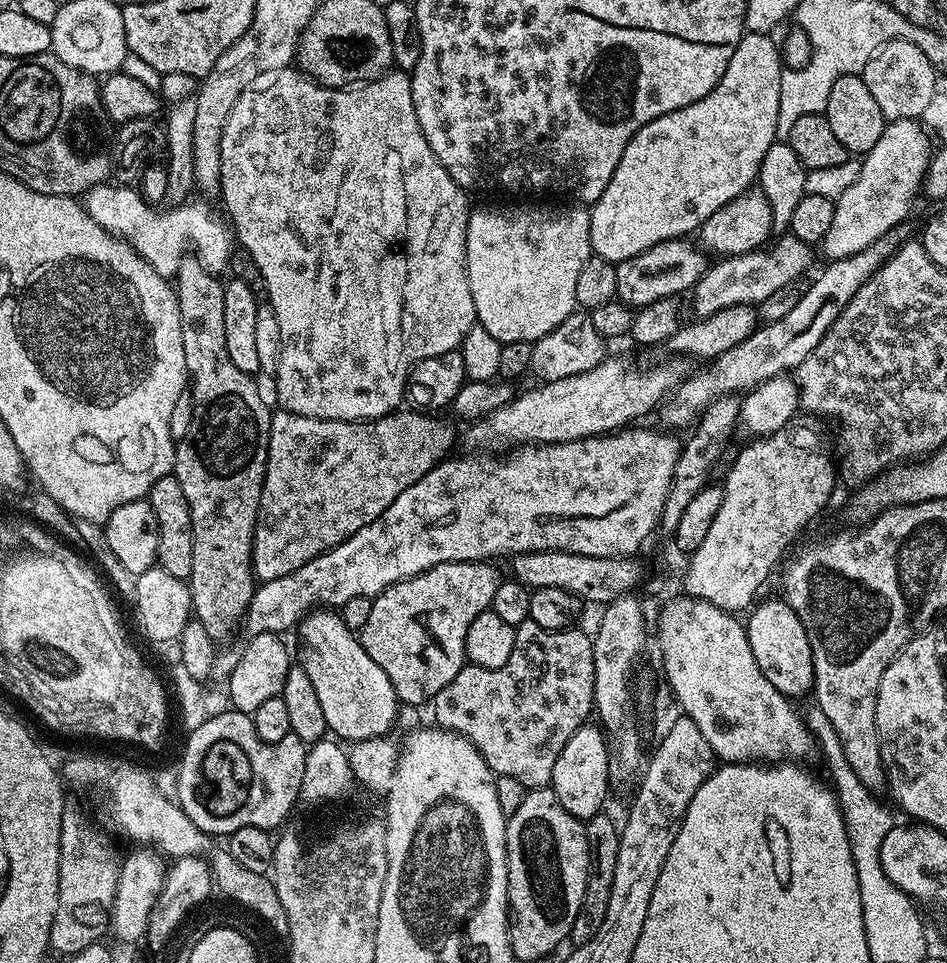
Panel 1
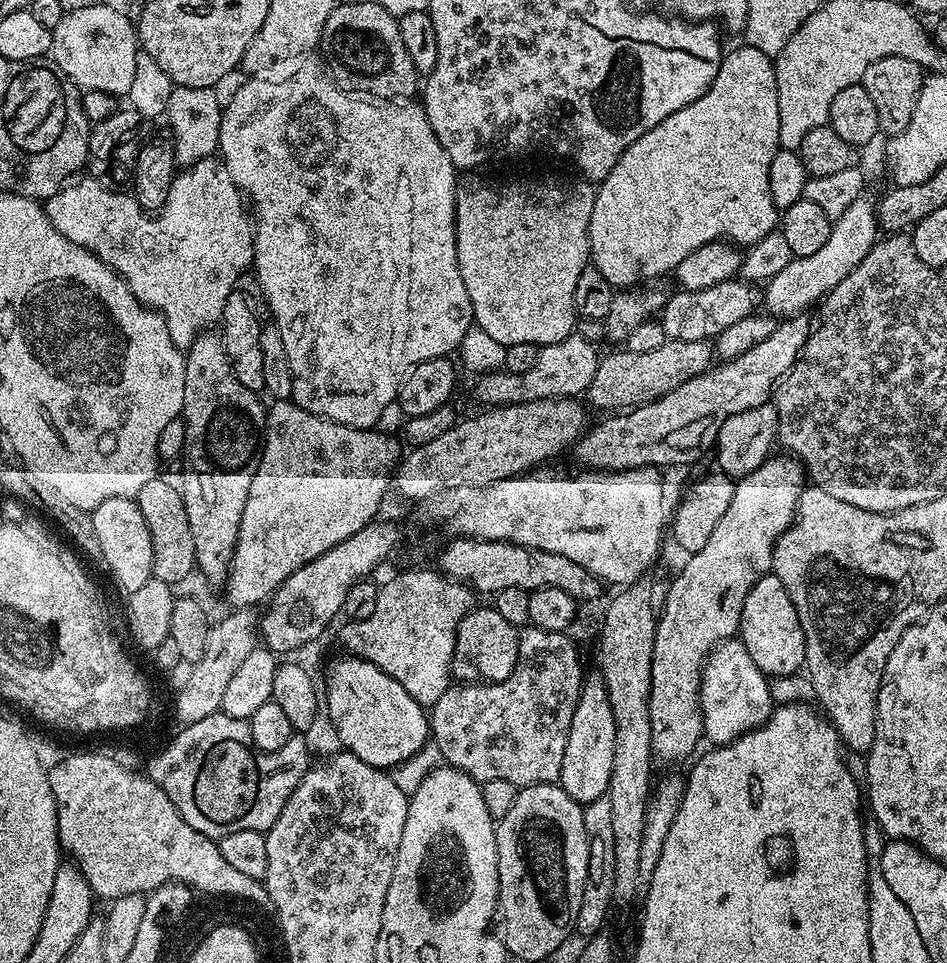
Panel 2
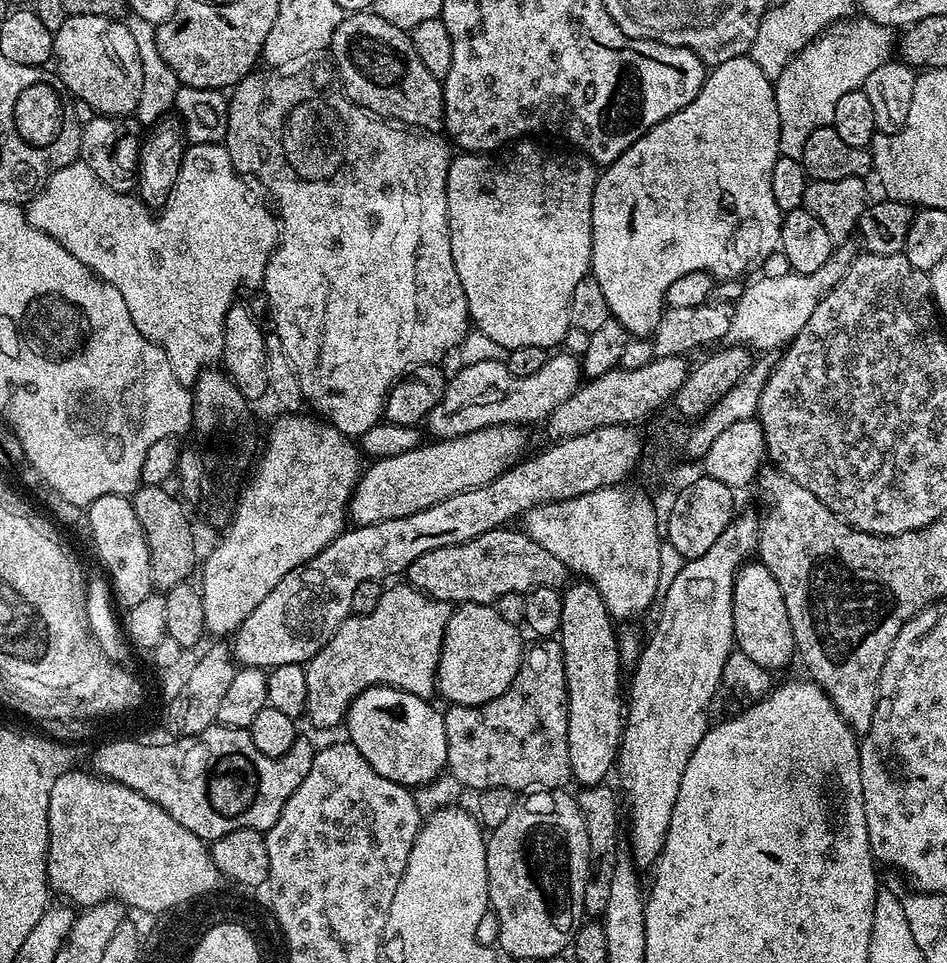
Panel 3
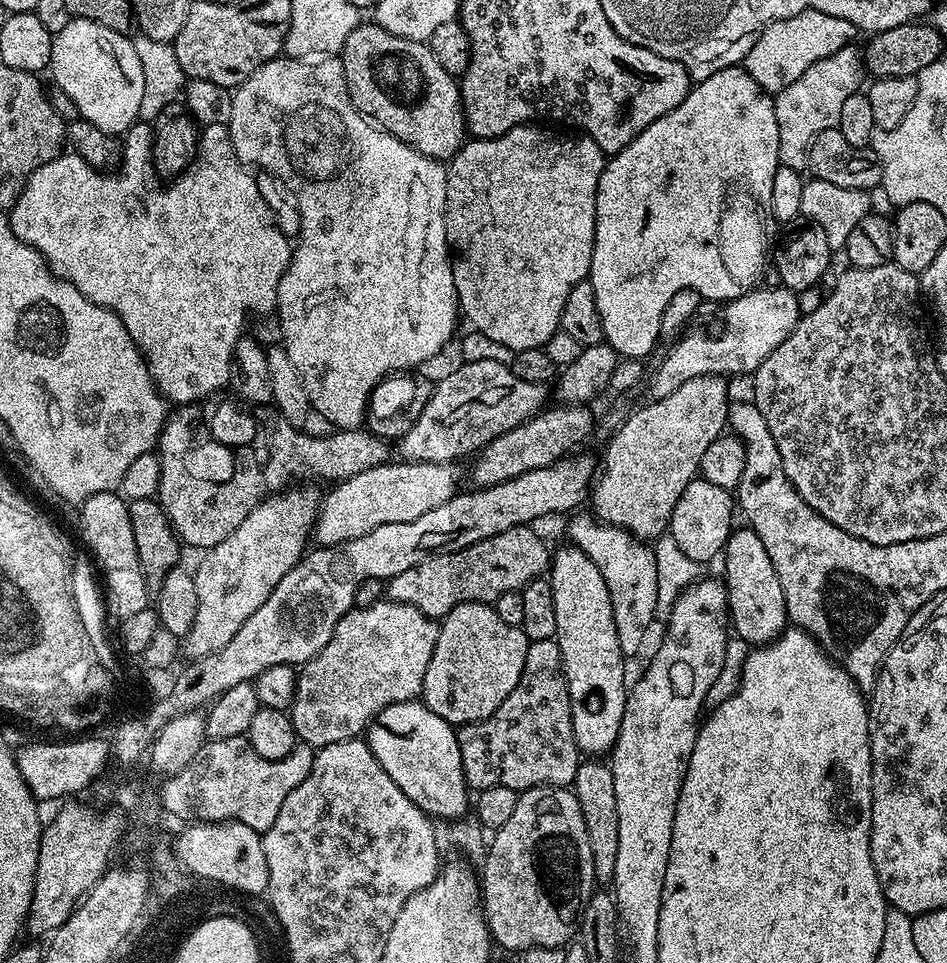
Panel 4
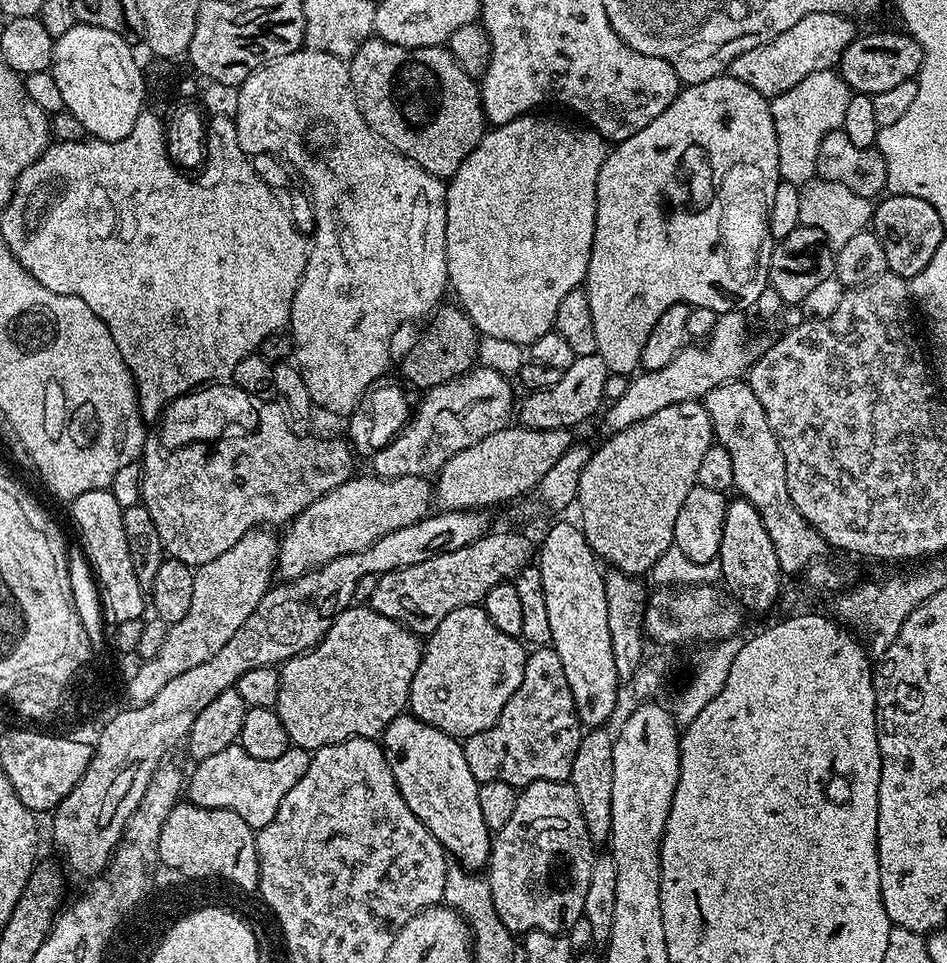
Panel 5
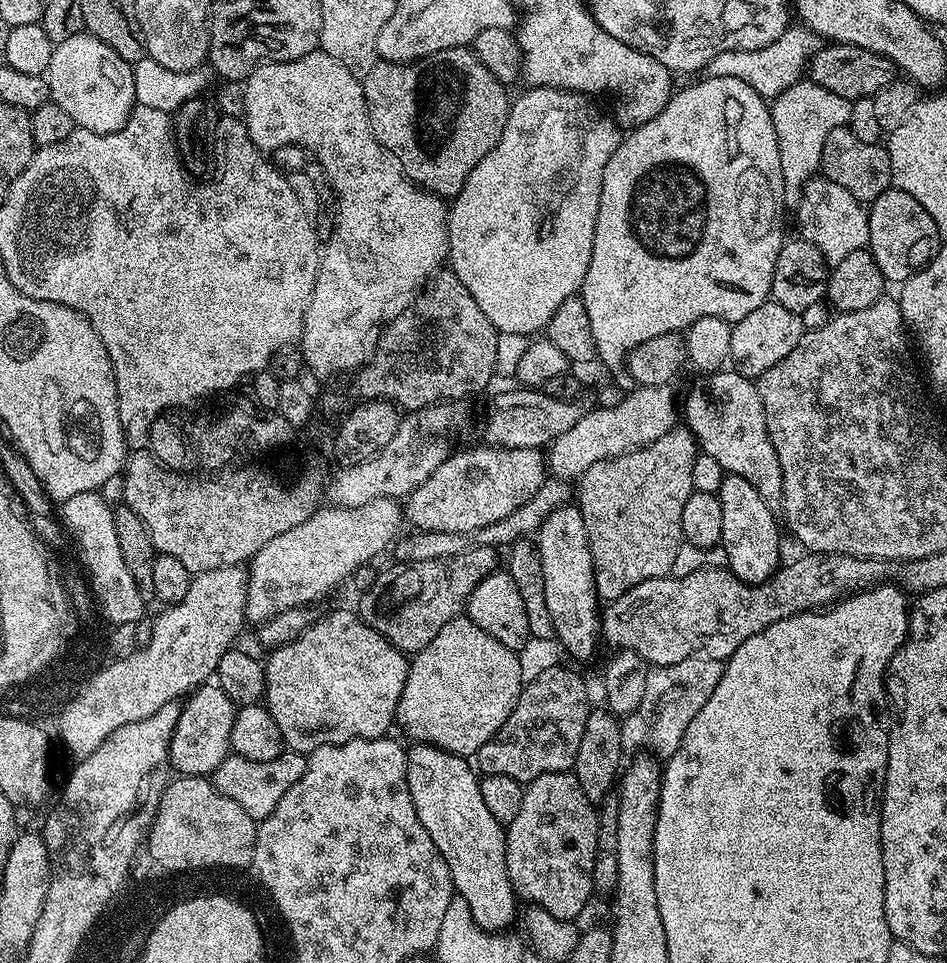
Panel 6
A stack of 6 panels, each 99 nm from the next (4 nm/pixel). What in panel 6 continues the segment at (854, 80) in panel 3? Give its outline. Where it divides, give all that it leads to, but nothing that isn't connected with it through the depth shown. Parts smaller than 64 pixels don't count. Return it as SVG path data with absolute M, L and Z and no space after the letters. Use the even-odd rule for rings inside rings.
M804 78L773 99L770 107L774 134L778 138L780 179L785 189L799 190L804 187L805 182L819 173L822 146L826 137L830 135L830 130L838 130L847 125L851 103L838 94L830 94L830 90L822 90L822 86Z

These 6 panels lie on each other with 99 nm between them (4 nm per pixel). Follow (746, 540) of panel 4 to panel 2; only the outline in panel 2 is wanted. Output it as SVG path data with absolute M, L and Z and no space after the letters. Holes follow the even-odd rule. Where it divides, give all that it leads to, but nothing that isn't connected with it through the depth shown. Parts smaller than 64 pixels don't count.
M769 574L758 580L746 594L740 607L738 638L746 646L754 666L769 678L792 678L796 671L805 667L804 635L798 622L792 600L776 575Z

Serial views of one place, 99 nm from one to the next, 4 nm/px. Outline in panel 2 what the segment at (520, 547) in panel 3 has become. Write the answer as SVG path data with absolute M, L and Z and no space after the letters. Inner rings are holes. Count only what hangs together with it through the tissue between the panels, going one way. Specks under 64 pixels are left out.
M512 545L479 548L467 554L455 554L442 558L438 568L441 573L447 574L451 579L461 582L471 581L477 589L480 587L482 591L489 594L501 592L503 588L510 586L528 591L552 588L566 590L566 594L575 596L577 601L584 602L584 600L594 599L602 588L600 580L564 555L547 551L523 550Z

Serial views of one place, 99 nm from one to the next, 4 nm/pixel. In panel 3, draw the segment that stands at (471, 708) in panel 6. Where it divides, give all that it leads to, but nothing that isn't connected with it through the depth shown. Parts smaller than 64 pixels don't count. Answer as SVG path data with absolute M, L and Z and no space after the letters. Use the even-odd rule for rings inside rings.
M462 604L459 605L453 611L452 616L448 619L448 625L444 631L444 645L440 651L440 665L436 671L436 682L438 685L439 695L444 695L448 699L447 703L449 705L454 704L485 704L490 702L494 698L498 698L500 695L505 692L507 688L514 682L514 678L518 674L520 669L520 663L524 660L524 653L526 651L526 643L520 637L521 629L517 625L506 622L506 618L502 618L502 614L498 614L498 610L492 604Z

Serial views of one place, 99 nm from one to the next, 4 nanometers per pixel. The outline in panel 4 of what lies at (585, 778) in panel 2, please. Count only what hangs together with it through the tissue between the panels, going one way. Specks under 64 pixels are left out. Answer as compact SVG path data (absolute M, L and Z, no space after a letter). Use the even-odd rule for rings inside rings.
M575 546L555 549L550 560L550 583L554 590L554 615L558 621L554 637L562 650L568 693L572 699L574 738L581 753L600 758L611 753L622 726L629 689L624 688L626 657L614 626L614 606L602 570Z

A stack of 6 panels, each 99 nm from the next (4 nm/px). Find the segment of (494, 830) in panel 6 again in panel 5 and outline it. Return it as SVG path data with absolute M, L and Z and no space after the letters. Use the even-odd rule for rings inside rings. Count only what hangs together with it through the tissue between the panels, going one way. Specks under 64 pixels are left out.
M401 714L385 726L382 747L406 806L434 834L445 853L458 856L459 863L469 870L483 869L492 855L494 836L482 818L478 806L480 785L466 766L463 743L414 715Z

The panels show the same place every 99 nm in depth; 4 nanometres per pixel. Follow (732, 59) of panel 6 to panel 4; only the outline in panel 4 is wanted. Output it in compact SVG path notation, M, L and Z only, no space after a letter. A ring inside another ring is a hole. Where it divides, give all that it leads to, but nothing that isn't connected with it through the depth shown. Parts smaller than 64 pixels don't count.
M808 9L790 19L771 23L745 57L746 71L749 76L756 77L760 88L765 92L775 94L797 81L814 62L847 47L857 32L845 19Z

